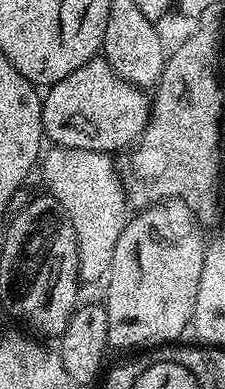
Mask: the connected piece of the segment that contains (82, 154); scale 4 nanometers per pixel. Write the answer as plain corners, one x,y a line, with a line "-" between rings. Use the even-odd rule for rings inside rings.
56,146
47,154
48,151
42,158
44,182
48,185
47,193
58,200
76,233
80,281
88,284
107,279
114,260
114,244
118,244
118,236
122,236
130,217
121,171
116,171
108,159
111,157
102,150

